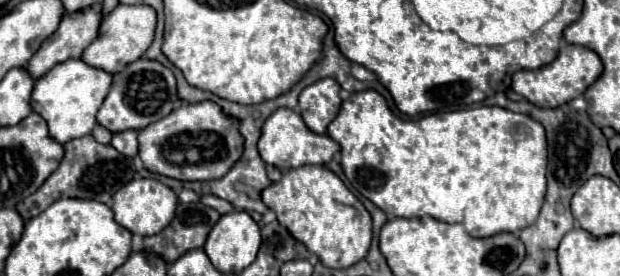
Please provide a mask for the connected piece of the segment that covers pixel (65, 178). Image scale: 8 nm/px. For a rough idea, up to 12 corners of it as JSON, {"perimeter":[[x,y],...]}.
{"perimeter":[[92,136],[64,144],[60,166],[16,212],[30,220],[58,198],[112,204],[132,158]]}

